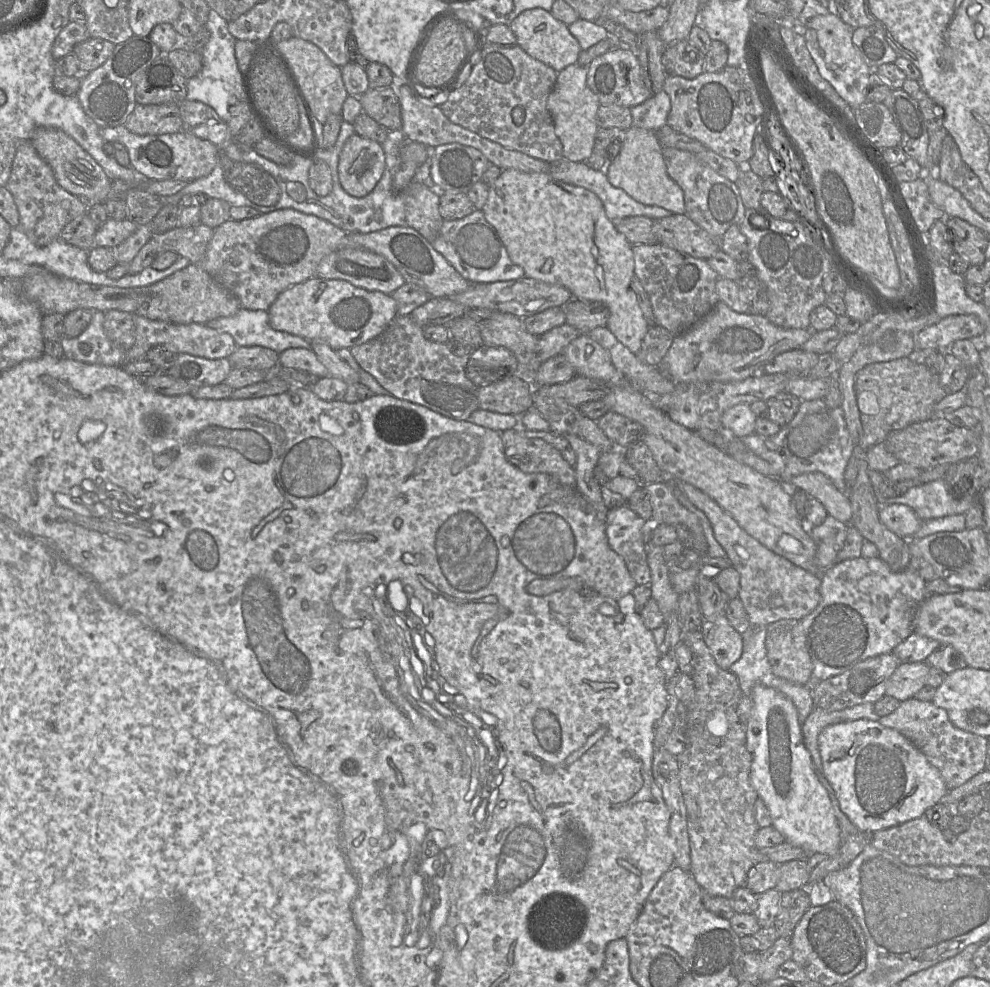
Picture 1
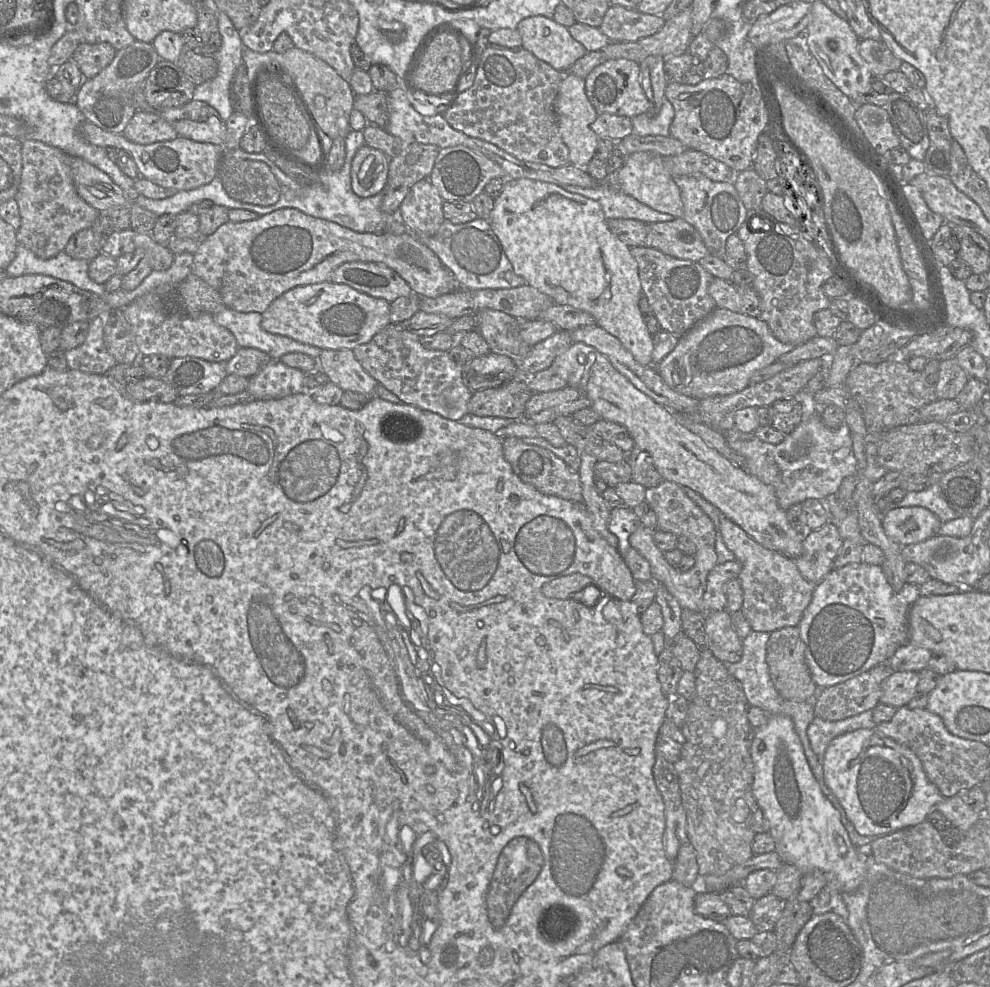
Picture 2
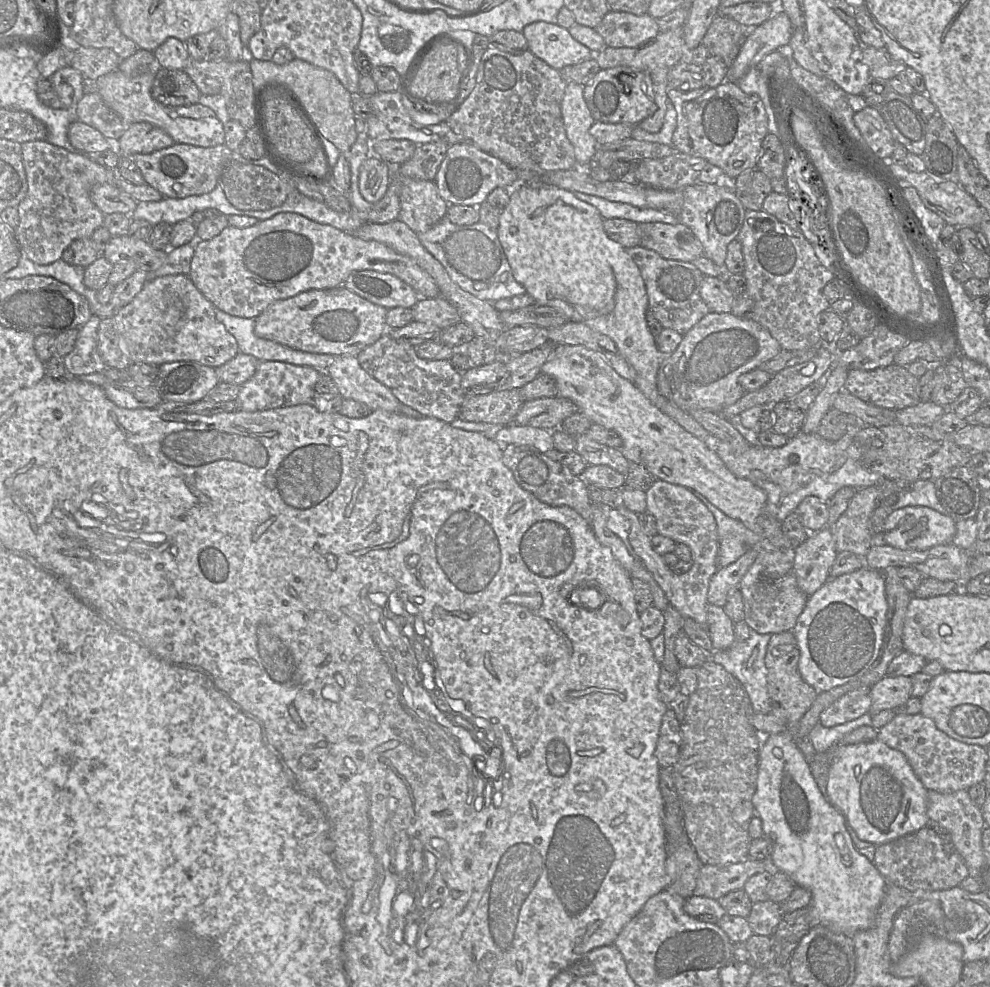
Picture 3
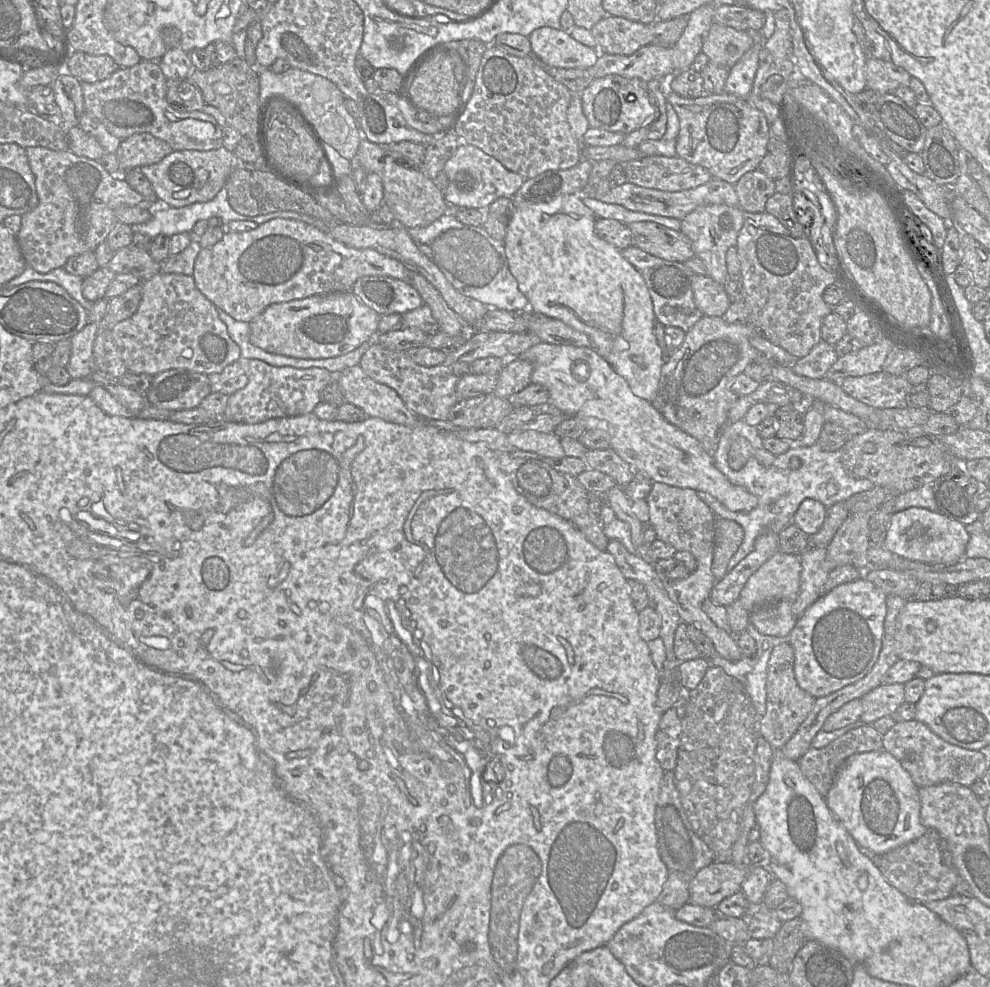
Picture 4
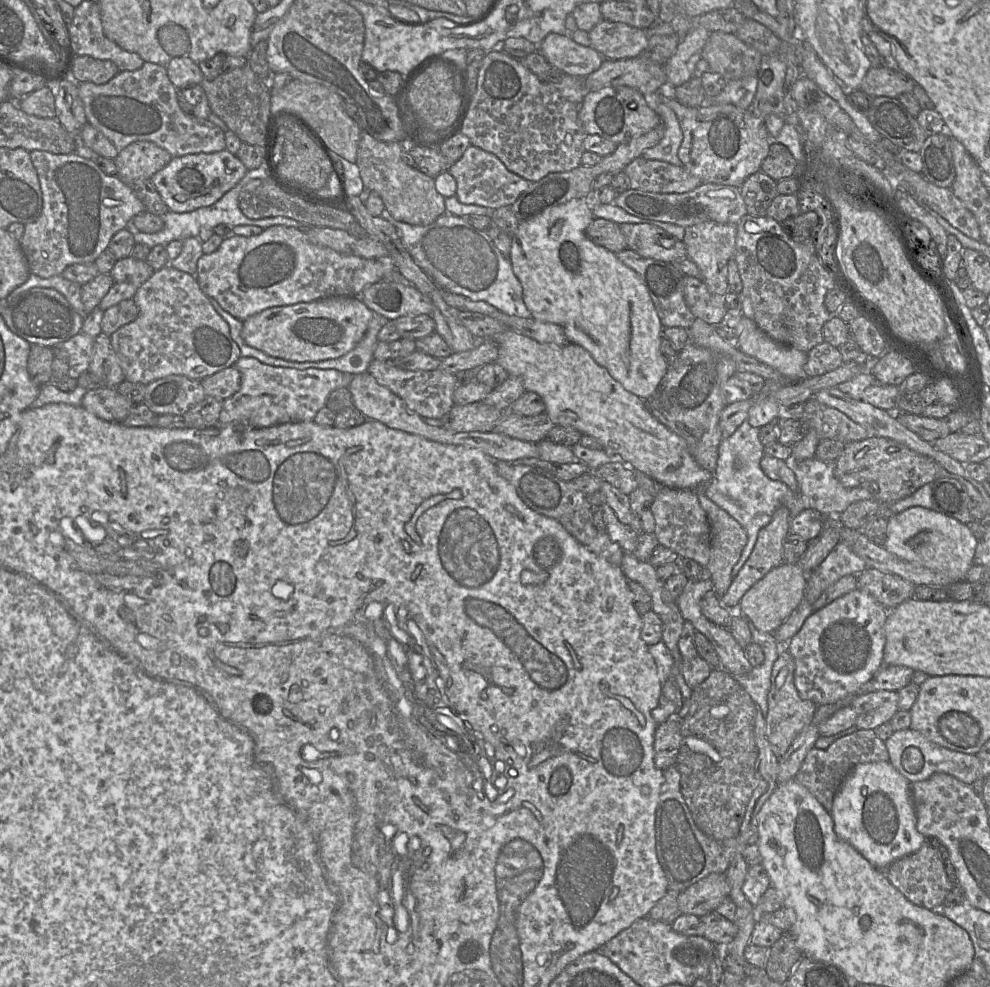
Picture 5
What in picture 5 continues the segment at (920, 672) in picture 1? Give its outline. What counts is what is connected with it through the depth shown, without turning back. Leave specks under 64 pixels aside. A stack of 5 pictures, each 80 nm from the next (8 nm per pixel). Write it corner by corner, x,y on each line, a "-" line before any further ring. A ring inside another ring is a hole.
879,690
855,695
850,699
857,714
854,726
857,730
874,730
889,722
898,711
898,701
898,691

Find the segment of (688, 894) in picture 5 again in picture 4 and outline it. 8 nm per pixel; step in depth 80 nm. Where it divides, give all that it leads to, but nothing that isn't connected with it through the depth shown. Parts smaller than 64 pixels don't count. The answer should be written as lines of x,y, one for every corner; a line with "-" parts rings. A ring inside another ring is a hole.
713,862
702,868
690,881
689,902
716,908
725,898
741,891
751,866
731,862

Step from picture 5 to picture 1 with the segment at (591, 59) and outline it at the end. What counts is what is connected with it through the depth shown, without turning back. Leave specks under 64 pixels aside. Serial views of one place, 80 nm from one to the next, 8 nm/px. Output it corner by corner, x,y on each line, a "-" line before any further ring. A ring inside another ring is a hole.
542,8
525,10
509,25
516,37
516,45
530,57
549,66
557,73
569,65
576,64
582,51
579,42
570,33
568,26

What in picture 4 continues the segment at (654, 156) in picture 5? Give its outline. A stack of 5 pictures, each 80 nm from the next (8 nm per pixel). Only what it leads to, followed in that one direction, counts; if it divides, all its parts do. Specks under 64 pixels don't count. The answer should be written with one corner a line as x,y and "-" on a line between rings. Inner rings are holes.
666,103
667,127
664,136
659,140
646,140
639,145
639,150
644,156
674,157
676,142
680,130
679,117
673,106

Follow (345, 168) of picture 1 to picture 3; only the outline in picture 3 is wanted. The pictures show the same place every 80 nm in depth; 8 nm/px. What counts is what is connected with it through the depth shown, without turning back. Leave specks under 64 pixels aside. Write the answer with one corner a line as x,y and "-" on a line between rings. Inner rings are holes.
369,156
359,171
359,190
363,198
370,203
377,203
389,186
389,165
376,156

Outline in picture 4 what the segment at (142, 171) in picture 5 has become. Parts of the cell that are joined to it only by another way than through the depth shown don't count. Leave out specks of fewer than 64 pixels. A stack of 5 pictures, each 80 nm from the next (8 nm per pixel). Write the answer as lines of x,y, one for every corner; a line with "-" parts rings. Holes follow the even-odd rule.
150,133
132,135
120,142
116,152
120,175
131,169
158,163
172,151
167,142

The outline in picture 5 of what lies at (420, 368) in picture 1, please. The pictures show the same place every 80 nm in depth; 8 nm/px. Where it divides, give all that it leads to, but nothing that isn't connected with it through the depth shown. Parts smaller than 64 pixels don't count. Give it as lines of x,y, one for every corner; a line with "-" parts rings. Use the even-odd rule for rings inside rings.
373,359
367,372
375,378
378,384
387,387
406,404
407,408
422,418
441,419
454,405
453,393
458,385
454,374
435,370
409,371
398,367
394,361

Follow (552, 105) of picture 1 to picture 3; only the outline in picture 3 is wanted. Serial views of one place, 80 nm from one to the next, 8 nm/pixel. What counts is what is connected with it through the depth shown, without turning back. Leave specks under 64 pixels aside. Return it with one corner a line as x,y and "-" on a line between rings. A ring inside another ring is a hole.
567,83
561,102
561,115
567,138
574,148
576,162
589,163
598,144
589,132
595,120
584,99
584,86

